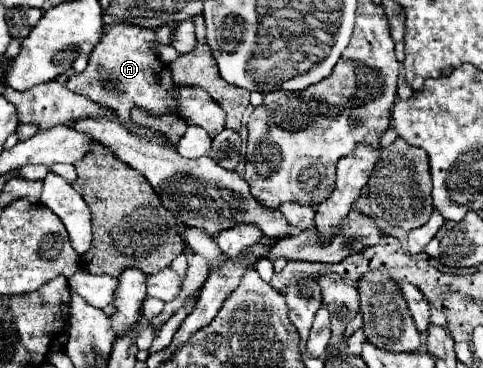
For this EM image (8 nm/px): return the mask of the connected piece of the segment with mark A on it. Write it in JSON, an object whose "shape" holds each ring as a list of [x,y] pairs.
{"shape":[[[112,25],[106,29],[104,39],[90,53],[88,67],[82,73],[72,73],[66,81],[72,93],[84,95],[100,107],[106,107],[120,121],[130,119],[132,109],[140,109],[148,115],[174,113],[188,125],[198,125],[214,139],[224,131],[226,113],[214,103],[214,99],[202,87],[180,87],[172,81],[172,73],[164,61],[158,59],[154,49],[154,33],[136,25]]]}

